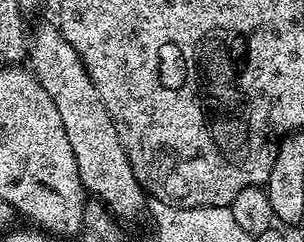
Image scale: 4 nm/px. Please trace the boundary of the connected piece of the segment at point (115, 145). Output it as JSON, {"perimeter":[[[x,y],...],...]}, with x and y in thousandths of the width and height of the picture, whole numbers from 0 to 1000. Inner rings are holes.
{"perimeter":[[[145,91],[122,124],[115,112],[99,157],[89,236],[99,256],[105,240],[105,264],[99,264],[105,306],[115,310],[138,364],[151,372],[155,393],[164,397],[197,467],[224,583],[250,657],[250,694],[257,719],[263,719],[266,760],[280,789],[299,814],[339,839],[391,913],[418,917],[414,909],[454,905],[464,884],[470,893],[484,872],[484,802],[454,760],[451,731],[441,727],[438,686],[428,678],[428,661],[418,657],[411,616],[401,612],[398,583],[388,574],[372,488],[349,463],[349,438],[322,397],[322,364],[309,364],[257,215],[243,215],[243,198],[230,198],[230,182],[204,149],[194,103],[171,95],[168,107],[164,95]]]}

